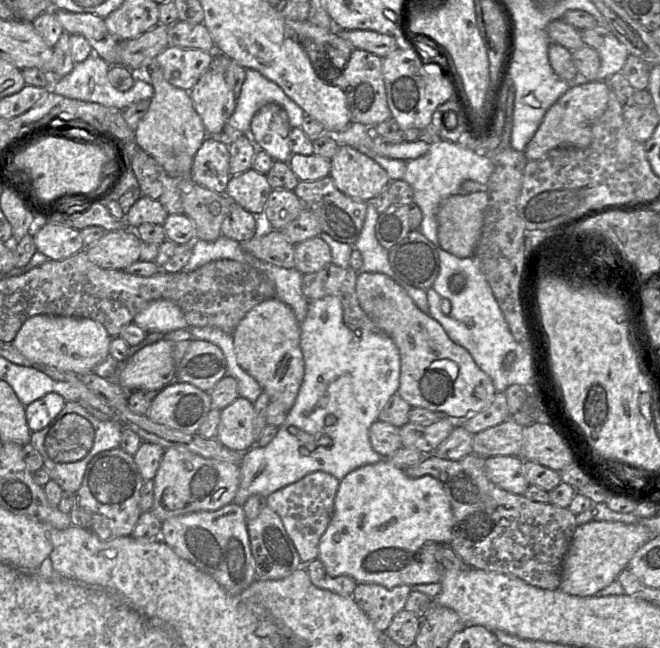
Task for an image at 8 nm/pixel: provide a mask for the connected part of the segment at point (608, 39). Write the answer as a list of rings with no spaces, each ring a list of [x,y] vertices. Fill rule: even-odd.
[[[612,32],[606,35],[597,52],[600,58],[600,69],[596,81],[608,81],[612,75],[621,72],[630,55],[626,47]]]

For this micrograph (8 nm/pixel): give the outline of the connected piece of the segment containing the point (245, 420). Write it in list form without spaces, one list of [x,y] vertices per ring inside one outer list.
[[[239,396],[221,410],[216,439],[234,451],[248,451],[256,444],[253,419],[254,404]]]

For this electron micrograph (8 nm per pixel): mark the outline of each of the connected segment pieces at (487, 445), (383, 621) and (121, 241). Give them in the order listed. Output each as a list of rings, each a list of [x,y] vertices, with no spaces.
[[[506,421],[480,431],[473,436],[474,454],[490,457],[496,455],[520,456],[523,445],[523,427]]]
[[[358,583],[351,595],[375,628],[385,632],[393,617],[404,609],[411,586],[407,584],[392,588],[373,583]]]
[[[125,228],[107,232],[85,247],[88,258],[104,269],[124,270],[140,260],[141,239],[135,230]]]

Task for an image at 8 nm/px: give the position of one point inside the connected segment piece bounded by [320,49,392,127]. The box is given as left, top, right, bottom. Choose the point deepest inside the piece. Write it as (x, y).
(361, 80)

